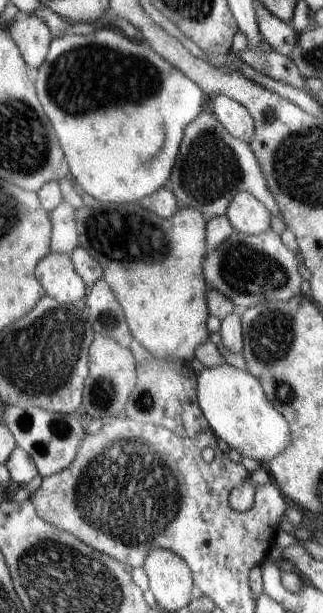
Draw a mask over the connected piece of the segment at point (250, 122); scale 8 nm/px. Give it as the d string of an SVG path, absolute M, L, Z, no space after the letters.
M218 94L214 99L214 111L219 121L235 136L247 143L255 133L255 119L249 108L236 98Z

